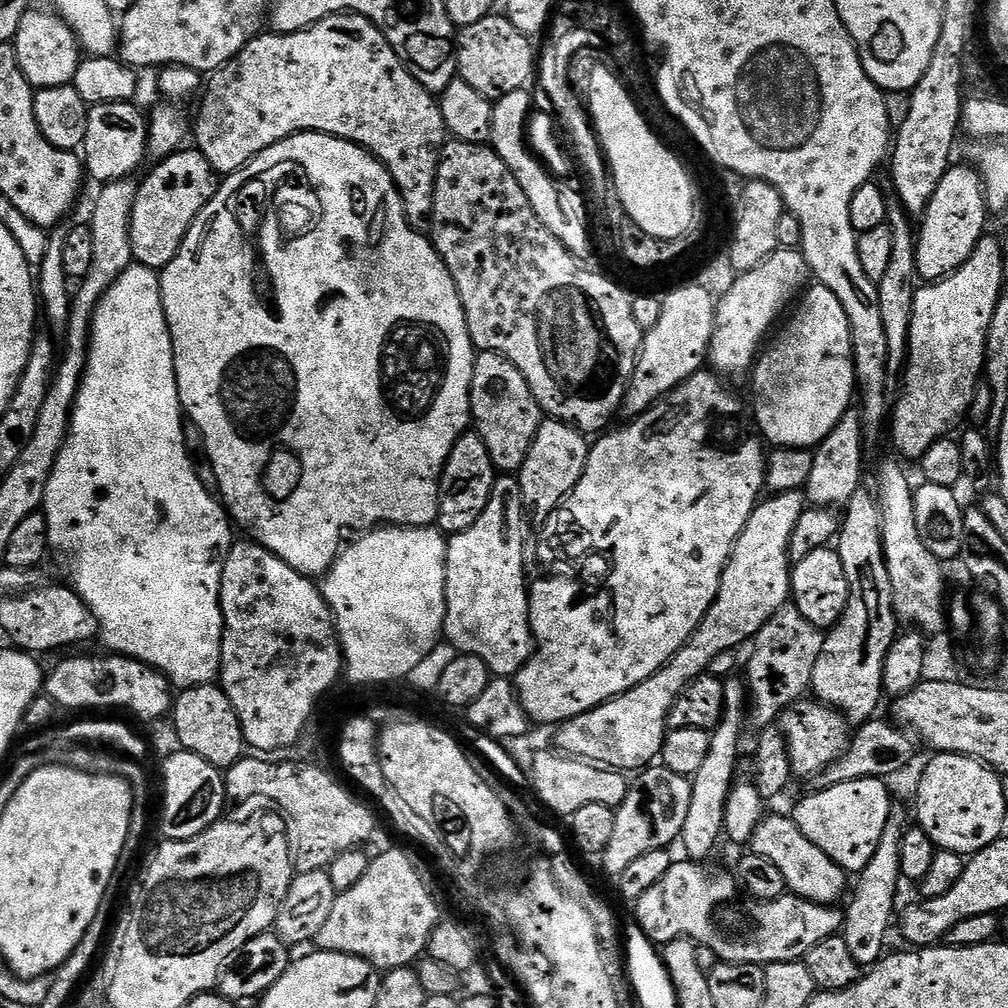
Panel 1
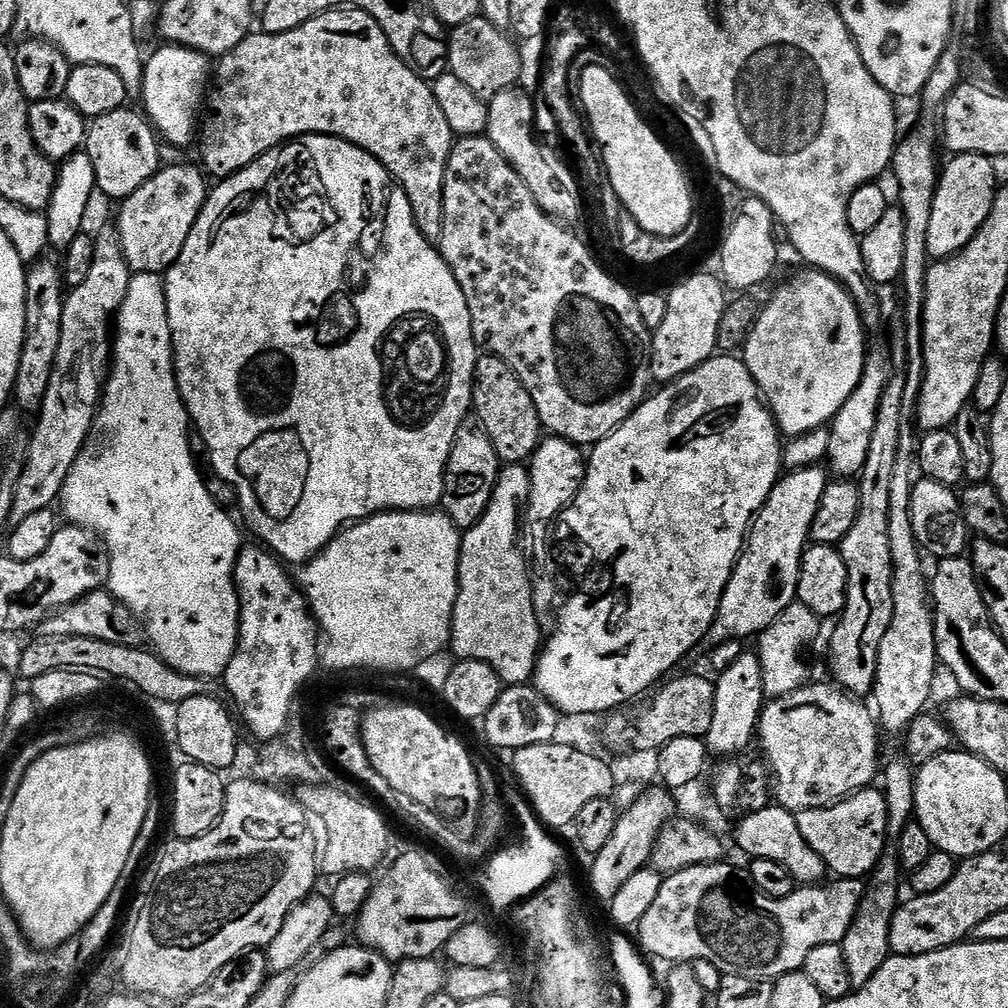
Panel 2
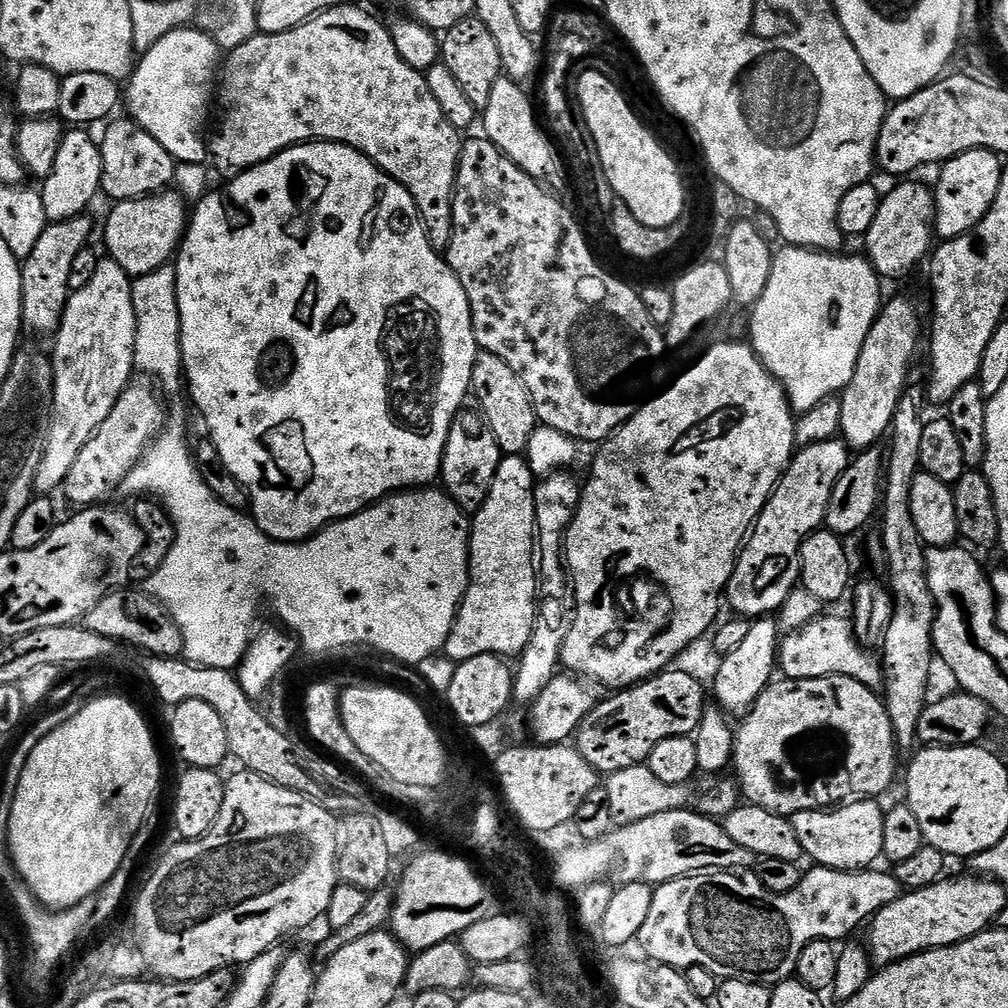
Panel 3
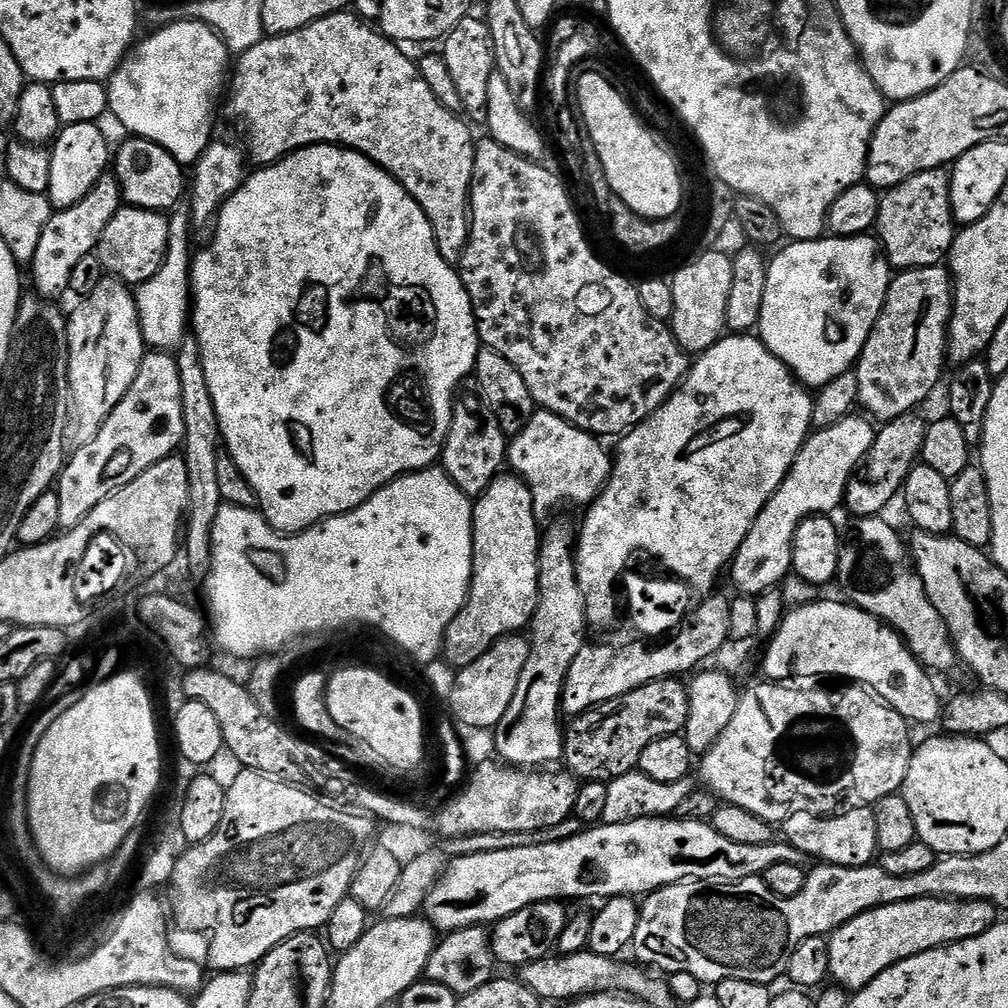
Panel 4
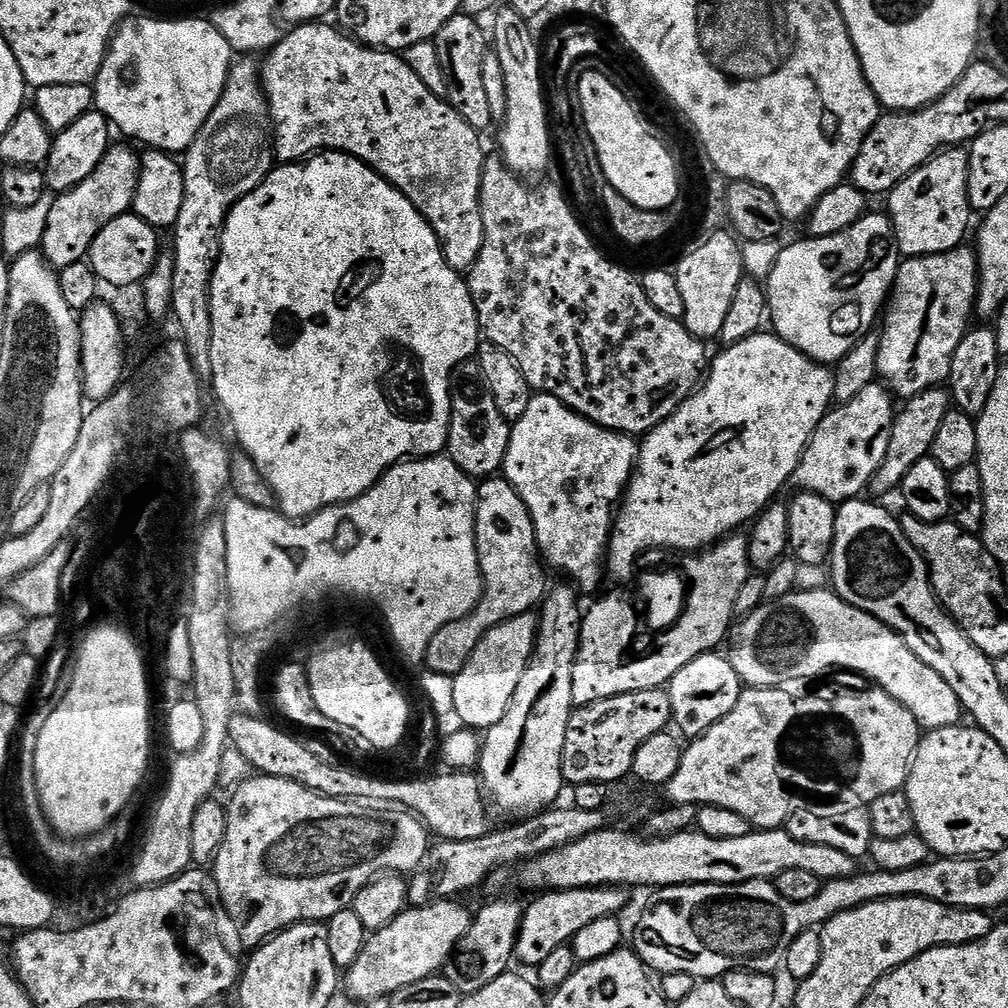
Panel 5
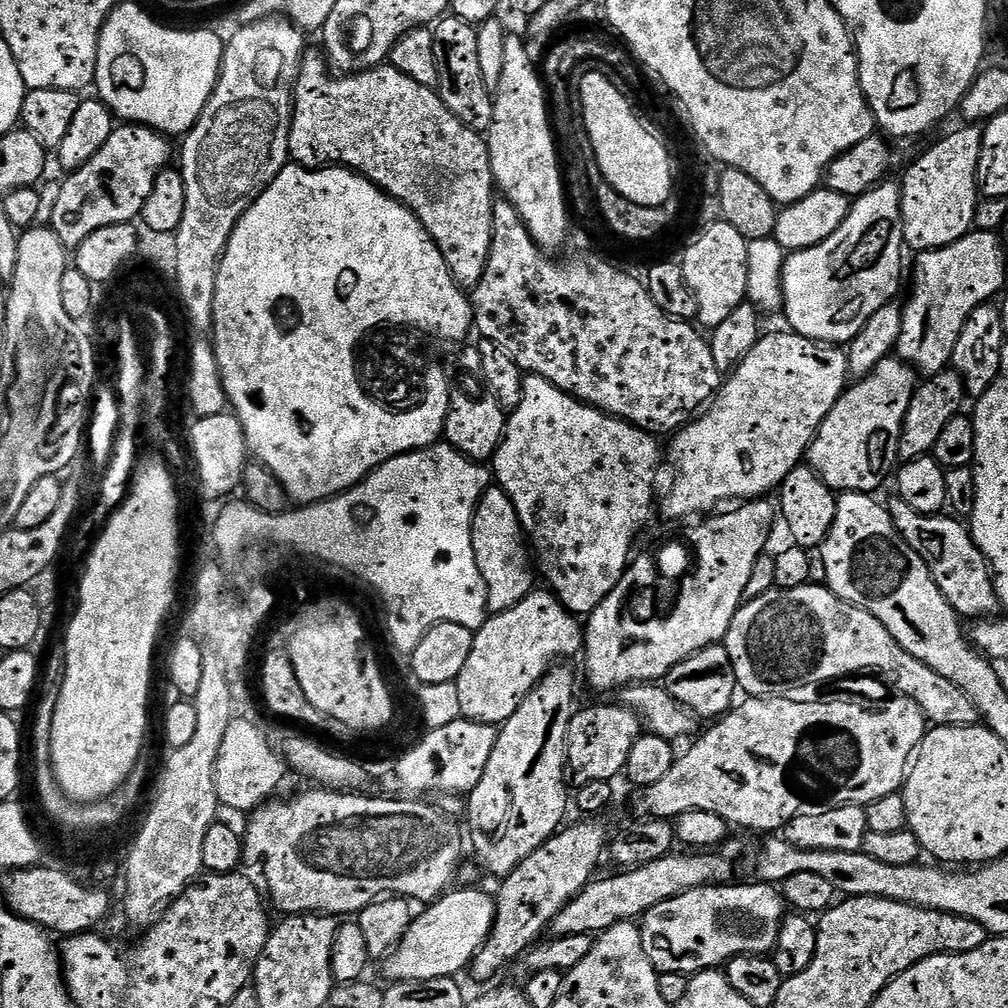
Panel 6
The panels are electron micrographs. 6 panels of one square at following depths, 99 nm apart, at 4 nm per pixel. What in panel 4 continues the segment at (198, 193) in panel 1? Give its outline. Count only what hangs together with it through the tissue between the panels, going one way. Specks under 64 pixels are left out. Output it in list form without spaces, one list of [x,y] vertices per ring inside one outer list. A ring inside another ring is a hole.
[[[122,206],[116,211],[114,218],[110,218],[106,230],[102,230],[102,238],[94,255],[102,262],[104,271],[109,277],[122,280],[129,286],[135,286],[158,274],[162,258],[166,258],[169,238],[168,216],[165,213]]]

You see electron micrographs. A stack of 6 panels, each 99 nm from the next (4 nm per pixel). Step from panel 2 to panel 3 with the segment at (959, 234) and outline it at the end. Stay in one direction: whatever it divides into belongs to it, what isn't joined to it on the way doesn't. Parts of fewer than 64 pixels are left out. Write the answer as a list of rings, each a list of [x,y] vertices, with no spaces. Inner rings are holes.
[[[975,148],[958,154],[952,160],[944,161],[939,169],[940,177],[934,183],[936,218],[934,232],[941,241],[953,240],[978,226],[990,210],[998,194],[998,182],[1002,178],[1005,165],[1001,157],[985,148]]]

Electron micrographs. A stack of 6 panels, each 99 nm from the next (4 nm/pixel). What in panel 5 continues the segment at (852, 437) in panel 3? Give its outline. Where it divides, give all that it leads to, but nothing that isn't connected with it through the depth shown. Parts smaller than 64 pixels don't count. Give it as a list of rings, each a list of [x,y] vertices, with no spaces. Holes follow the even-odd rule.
[[[968,246],[942,254],[913,256],[901,263],[900,269],[896,271],[896,281],[892,283],[886,311],[882,316],[884,329],[879,329],[878,332],[880,345],[876,375],[886,385],[889,393],[897,397],[900,395],[901,398],[917,396],[927,388],[935,388],[947,381],[952,369],[954,350],[958,350],[958,342],[962,342],[962,338],[970,331],[968,319],[974,316],[979,270],[975,251]]]

